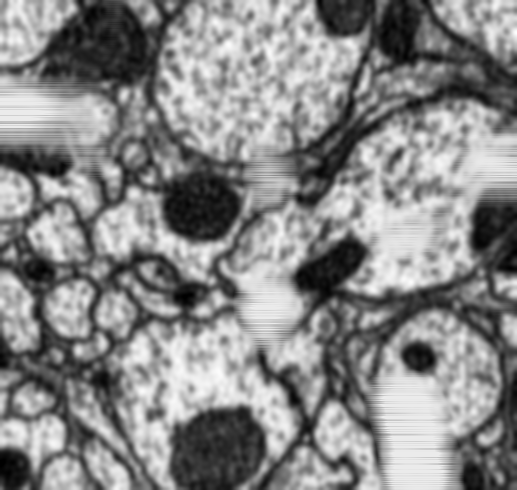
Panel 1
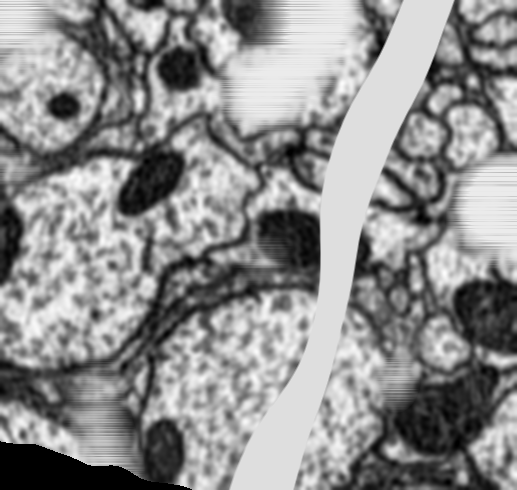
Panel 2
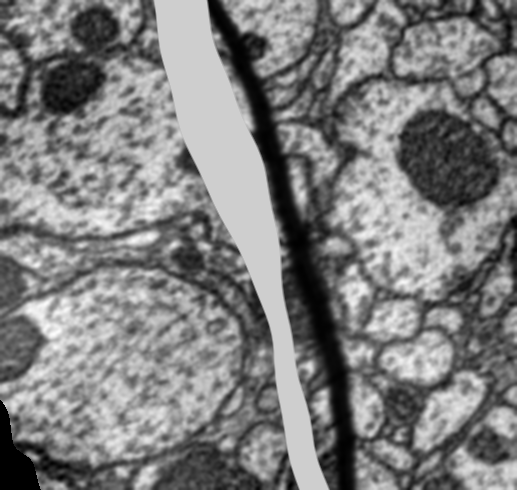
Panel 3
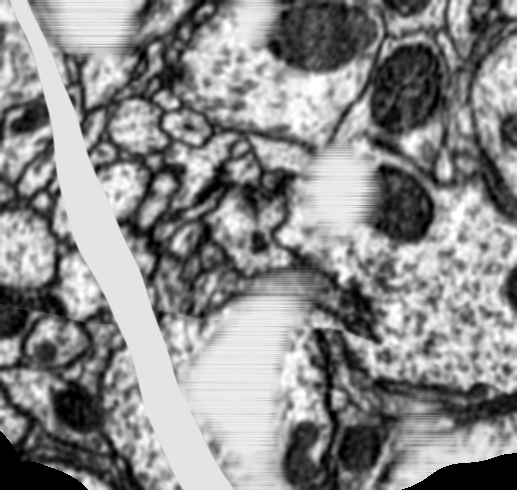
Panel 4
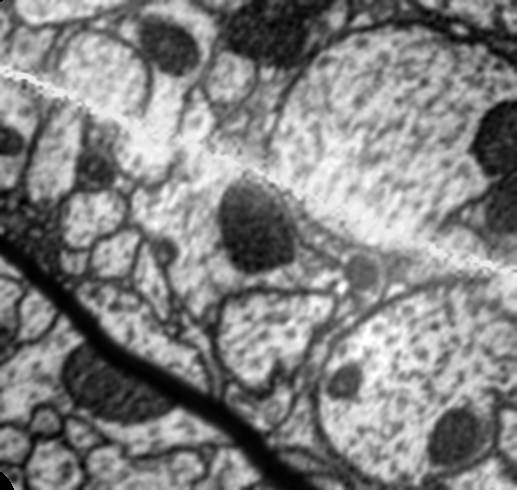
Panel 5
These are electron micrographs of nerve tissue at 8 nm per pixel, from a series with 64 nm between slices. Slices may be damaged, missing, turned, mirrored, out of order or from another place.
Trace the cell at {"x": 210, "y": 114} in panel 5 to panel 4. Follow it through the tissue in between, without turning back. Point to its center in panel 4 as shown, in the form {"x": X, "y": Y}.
{"x": 185, "y": 240}

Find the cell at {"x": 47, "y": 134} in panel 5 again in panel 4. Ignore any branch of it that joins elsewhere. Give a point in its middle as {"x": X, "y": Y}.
{"x": 107, "y": 71}

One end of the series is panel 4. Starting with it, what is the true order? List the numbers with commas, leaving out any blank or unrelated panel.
4, 2, 1, 3, 5

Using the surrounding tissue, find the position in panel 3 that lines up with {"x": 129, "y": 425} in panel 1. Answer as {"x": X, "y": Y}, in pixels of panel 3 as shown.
{"x": 485, "y": 245}

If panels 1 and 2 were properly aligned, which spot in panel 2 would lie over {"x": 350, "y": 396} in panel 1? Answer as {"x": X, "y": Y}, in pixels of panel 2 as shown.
{"x": 130, "y": 61}

